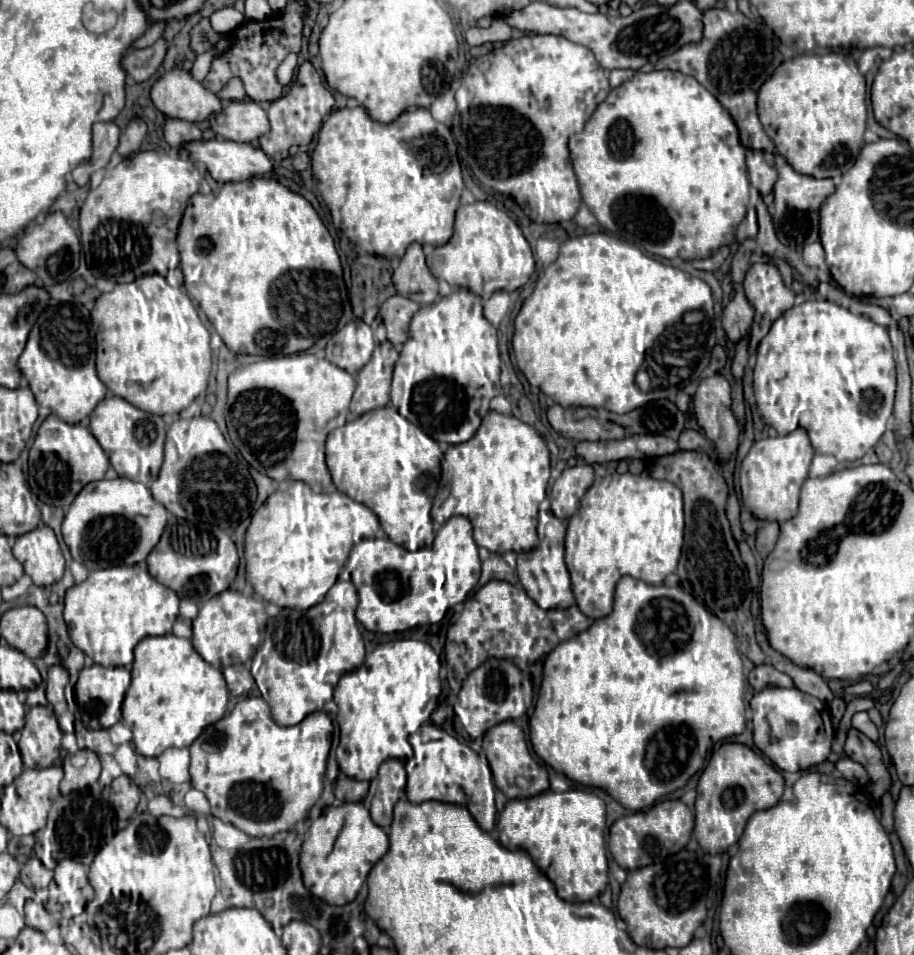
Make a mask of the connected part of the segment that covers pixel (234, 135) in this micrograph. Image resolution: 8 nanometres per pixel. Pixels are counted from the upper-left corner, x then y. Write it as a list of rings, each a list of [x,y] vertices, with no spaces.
[[[254,100],[230,102],[220,114],[210,116],[210,128],[234,142],[252,142],[270,130],[264,108]]]

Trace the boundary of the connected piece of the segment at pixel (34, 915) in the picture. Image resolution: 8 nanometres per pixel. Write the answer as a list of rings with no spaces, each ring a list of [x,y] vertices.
[[[28,900],[26,902],[26,924],[32,926],[32,928],[36,928],[36,930],[40,930],[40,932],[48,932],[50,928],[56,926],[56,920],[44,908],[44,904]]]

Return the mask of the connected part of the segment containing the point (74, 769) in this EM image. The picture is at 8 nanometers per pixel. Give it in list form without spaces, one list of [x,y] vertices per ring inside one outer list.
[[[78,750],[76,754],[68,754],[62,762],[64,780],[60,784],[62,794],[70,794],[72,790],[82,790],[86,786],[96,784],[100,776],[100,760],[92,750]]]

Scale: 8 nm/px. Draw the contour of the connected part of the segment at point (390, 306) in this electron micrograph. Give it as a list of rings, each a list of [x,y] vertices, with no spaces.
[[[400,294],[388,298],[382,308],[380,308],[380,316],[384,320],[384,326],[388,330],[388,340],[392,344],[404,344],[406,338],[408,338],[408,326],[410,326],[410,320],[414,316],[414,312],[418,310],[420,306],[410,300],[410,298],[404,298]]]

